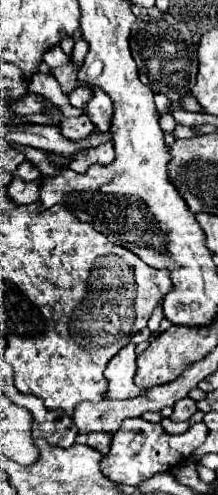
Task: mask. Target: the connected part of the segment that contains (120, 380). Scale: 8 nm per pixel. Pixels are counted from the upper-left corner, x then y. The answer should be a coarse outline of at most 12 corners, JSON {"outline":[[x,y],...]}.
{"outline":[[135,344],[121,348],[105,368],[111,400],[145,394],[135,386]]}

